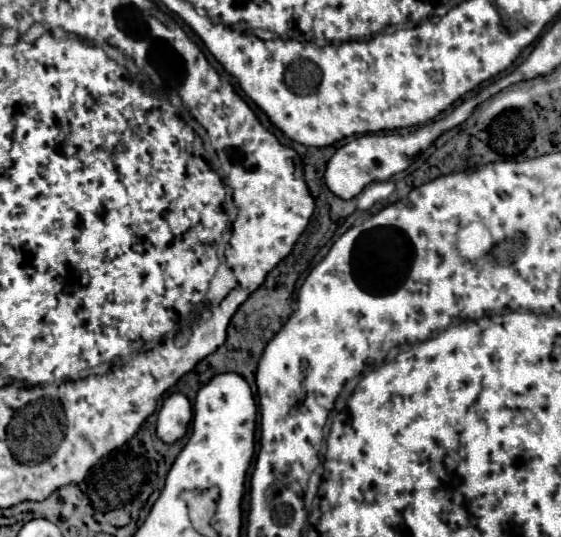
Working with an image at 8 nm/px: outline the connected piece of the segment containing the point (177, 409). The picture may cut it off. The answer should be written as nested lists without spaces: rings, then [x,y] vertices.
[[[181,393],[169,395],[159,411],[157,437],[165,443],[175,443],[187,433],[191,417],[193,417],[193,411],[191,411],[189,399]]]

